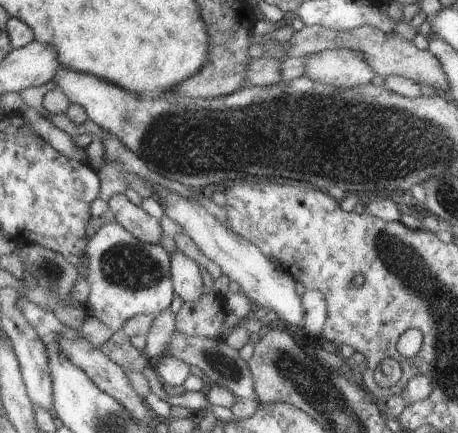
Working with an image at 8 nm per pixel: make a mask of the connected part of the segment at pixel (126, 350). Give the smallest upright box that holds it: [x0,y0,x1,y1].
[100,329,152,373]

